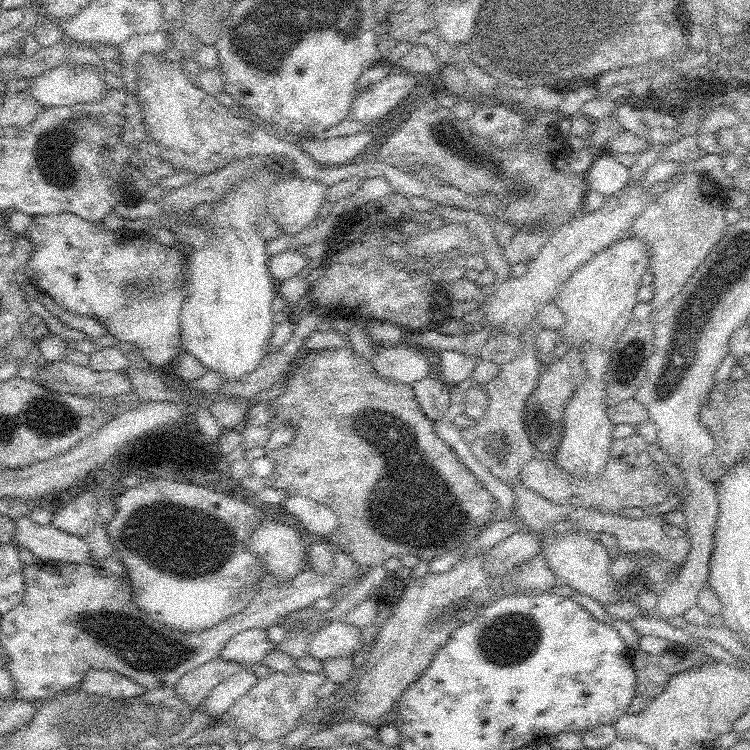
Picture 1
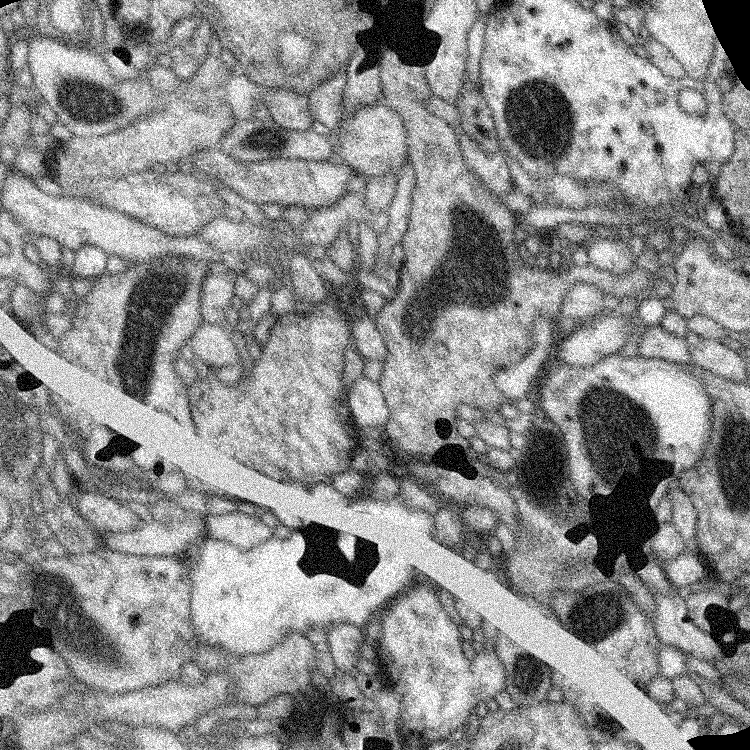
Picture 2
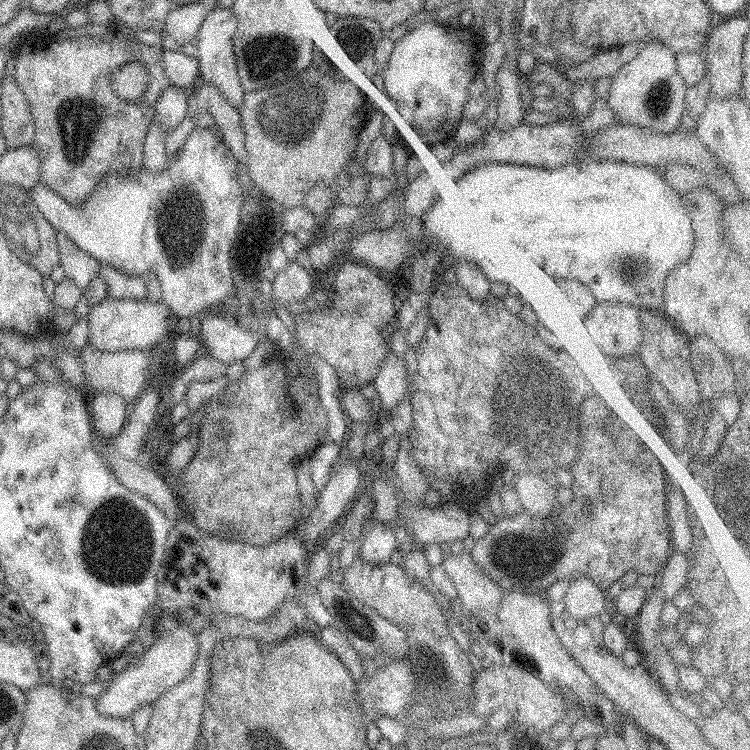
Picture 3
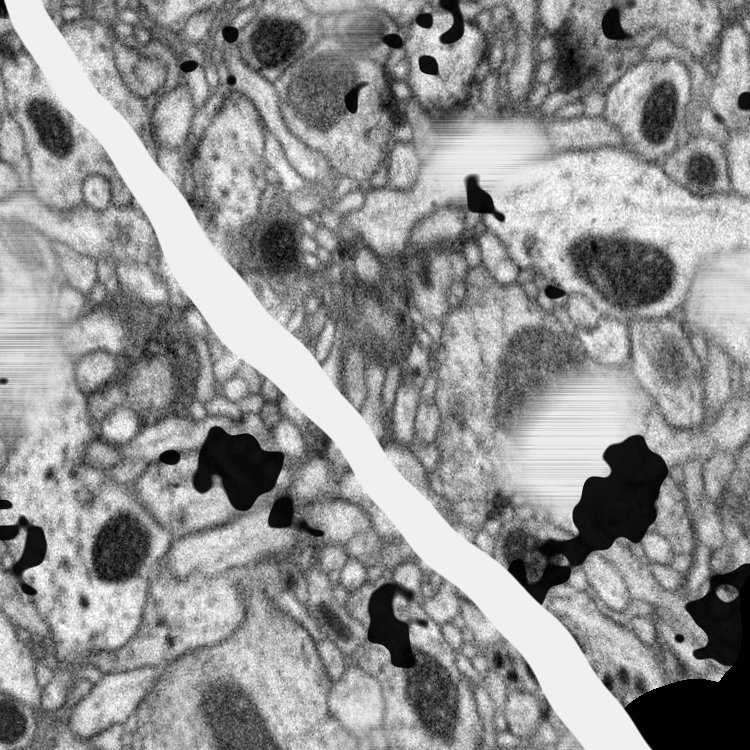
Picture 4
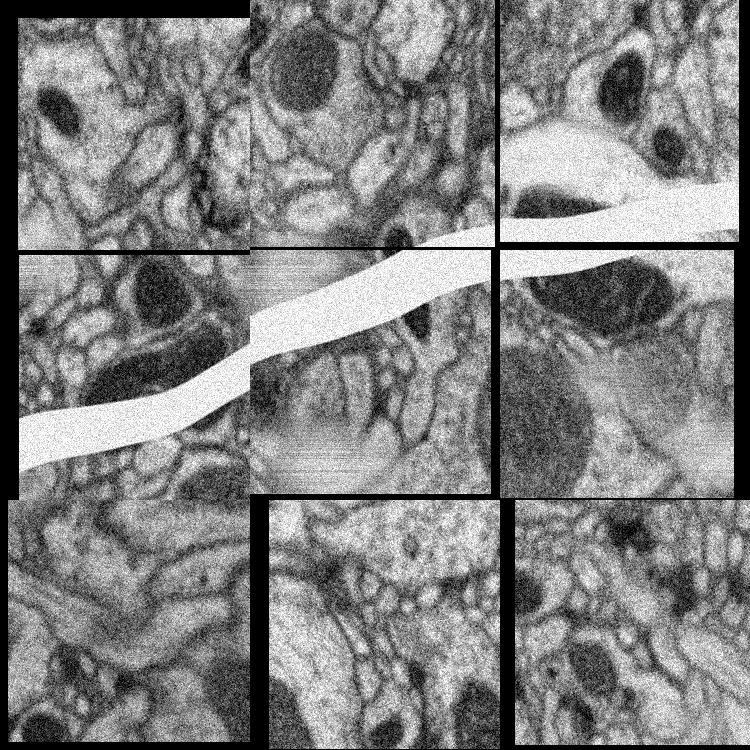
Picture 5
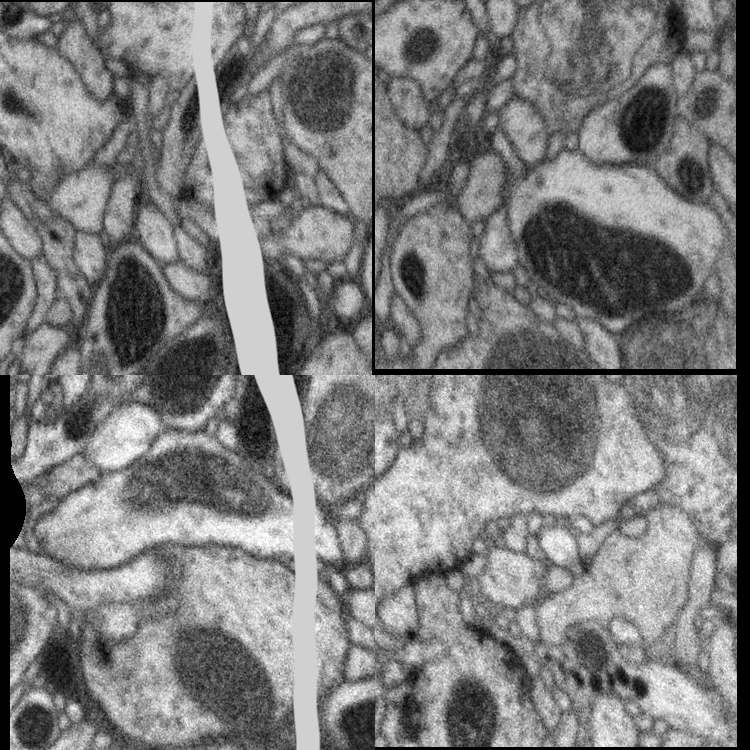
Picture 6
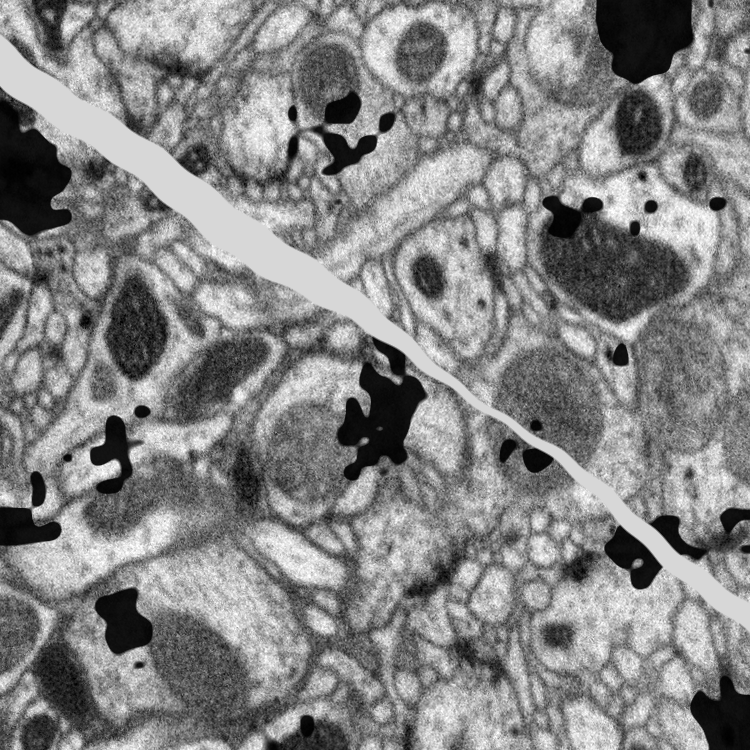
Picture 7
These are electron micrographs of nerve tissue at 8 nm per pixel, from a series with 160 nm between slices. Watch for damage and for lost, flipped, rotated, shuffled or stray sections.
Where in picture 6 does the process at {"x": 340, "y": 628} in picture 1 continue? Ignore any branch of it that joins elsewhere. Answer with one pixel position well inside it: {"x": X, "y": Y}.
{"x": 122, "y": 437}

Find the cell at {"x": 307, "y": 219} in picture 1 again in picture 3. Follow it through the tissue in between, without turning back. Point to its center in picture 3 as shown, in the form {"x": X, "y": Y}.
{"x": 573, "y": 298}

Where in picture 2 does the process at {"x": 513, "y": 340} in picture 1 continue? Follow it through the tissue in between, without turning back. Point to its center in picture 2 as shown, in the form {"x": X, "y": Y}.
{"x": 308, "y": 283}

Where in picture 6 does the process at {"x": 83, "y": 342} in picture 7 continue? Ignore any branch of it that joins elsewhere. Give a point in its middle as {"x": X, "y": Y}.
{"x": 57, "y": 237}

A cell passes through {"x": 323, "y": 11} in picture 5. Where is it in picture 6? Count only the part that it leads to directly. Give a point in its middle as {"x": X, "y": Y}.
{"x": 359, "y": 31}

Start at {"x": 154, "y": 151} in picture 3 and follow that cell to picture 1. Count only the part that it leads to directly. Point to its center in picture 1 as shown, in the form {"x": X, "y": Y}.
{"x": 47, "y": 543}

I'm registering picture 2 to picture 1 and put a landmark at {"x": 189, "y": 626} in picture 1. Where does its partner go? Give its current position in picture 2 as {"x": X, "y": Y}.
{"x": 692, "y": 401}

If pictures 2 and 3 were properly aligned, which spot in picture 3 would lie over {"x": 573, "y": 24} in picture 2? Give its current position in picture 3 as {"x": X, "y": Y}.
{"x": 48, "y": 614}

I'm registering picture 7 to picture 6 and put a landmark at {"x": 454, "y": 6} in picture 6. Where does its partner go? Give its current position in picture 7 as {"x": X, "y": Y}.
{"x": 456, "y": 9}

